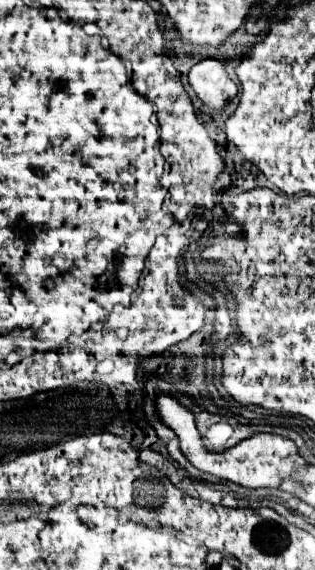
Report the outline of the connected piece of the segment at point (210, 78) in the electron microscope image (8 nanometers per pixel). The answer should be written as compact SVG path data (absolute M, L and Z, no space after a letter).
M203 59L189 71L189 85L197 97L211 108L224 107L237 94L235 81L227 75L225 63L219 59Z

